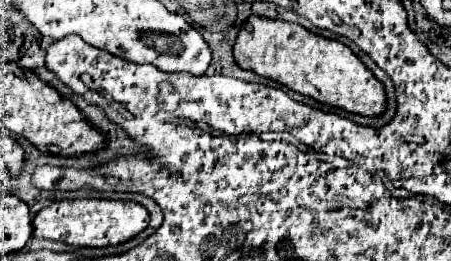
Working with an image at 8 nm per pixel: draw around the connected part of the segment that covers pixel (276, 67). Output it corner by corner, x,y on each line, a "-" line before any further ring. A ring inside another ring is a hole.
251,16
235,42
235,60
241,68
279,82
293,92
305,94
321,104
347,110
361,116
381,116
387,108
383,82
353,54
351,48
305,30
299,24

